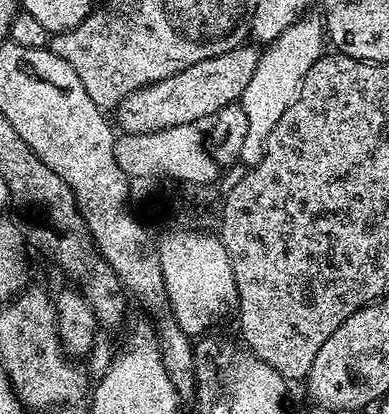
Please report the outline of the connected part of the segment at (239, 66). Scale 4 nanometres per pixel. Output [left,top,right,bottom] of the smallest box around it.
[114,46,261,135]

